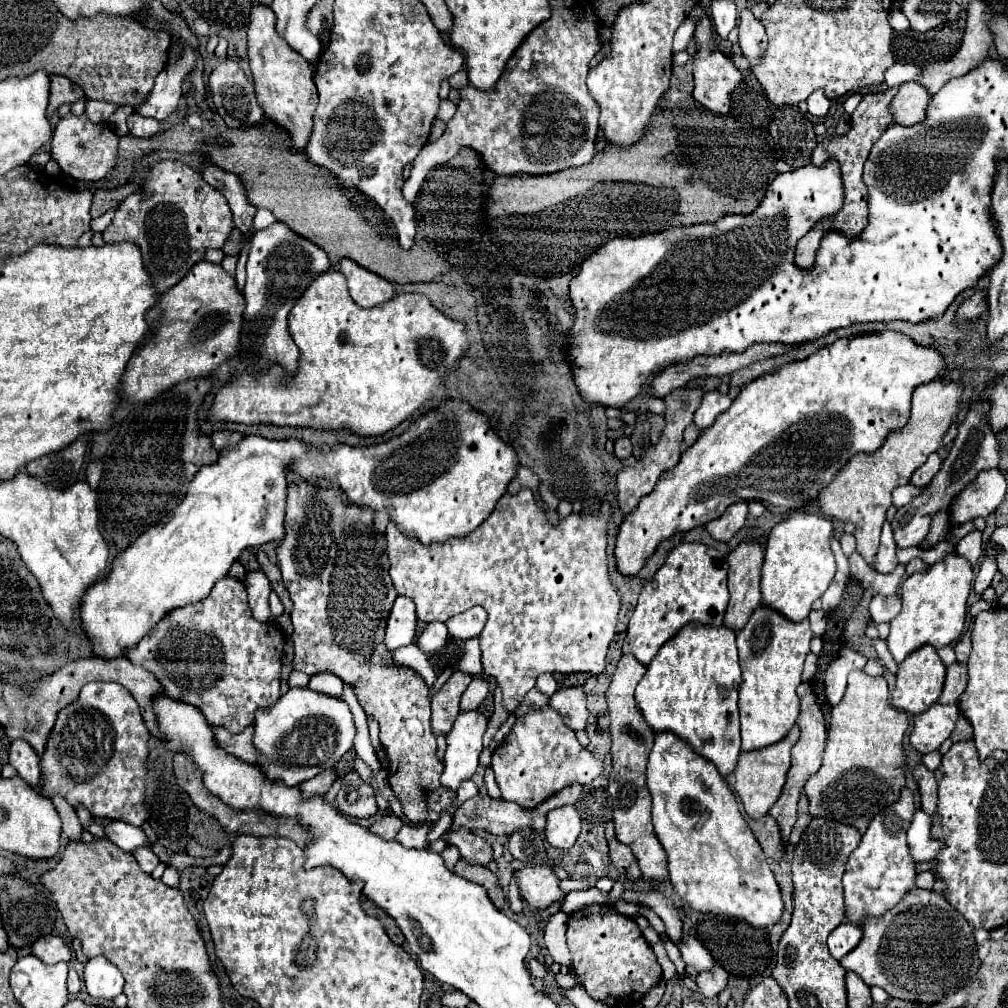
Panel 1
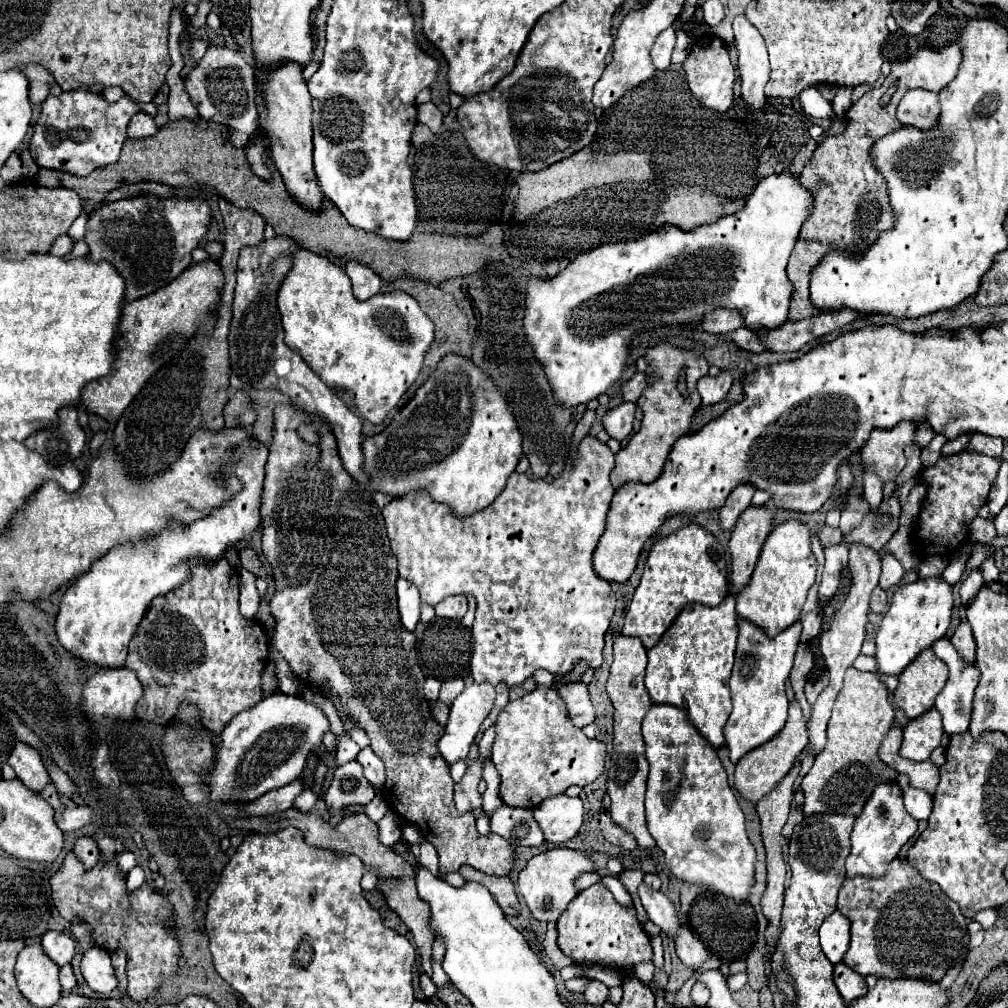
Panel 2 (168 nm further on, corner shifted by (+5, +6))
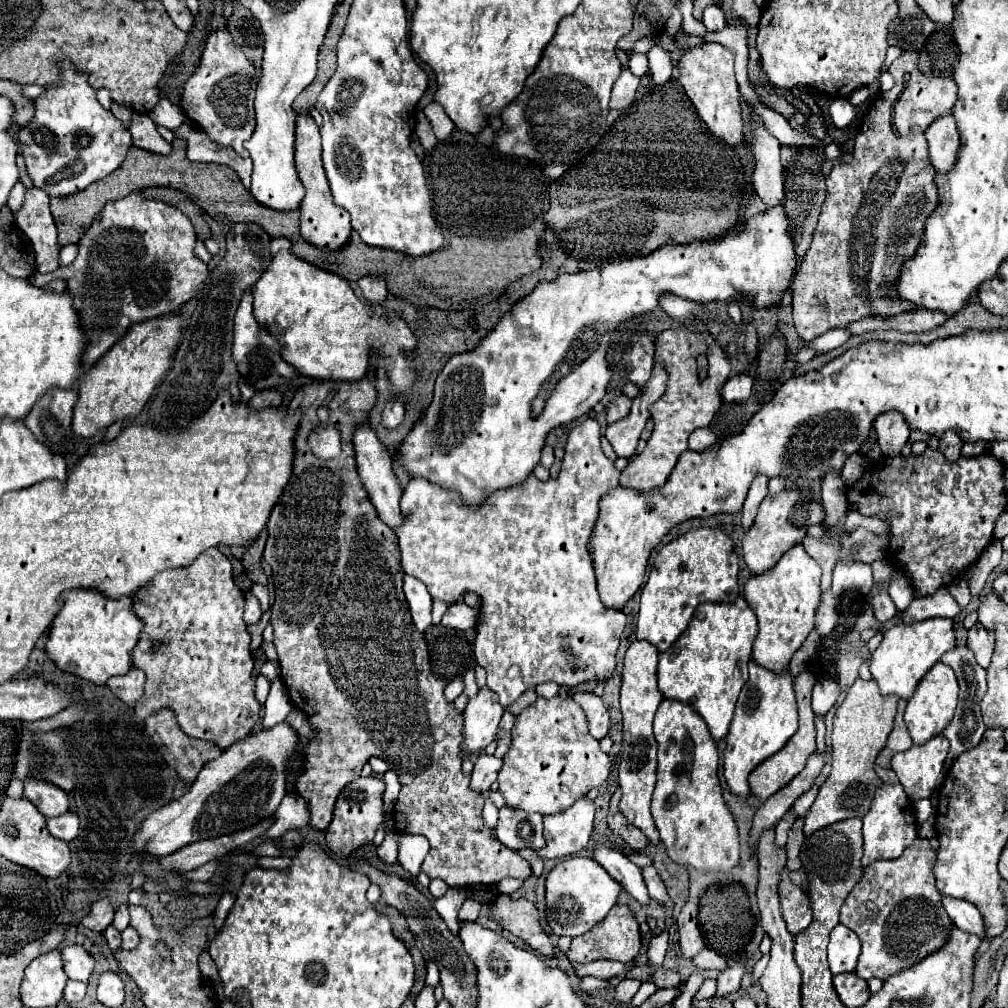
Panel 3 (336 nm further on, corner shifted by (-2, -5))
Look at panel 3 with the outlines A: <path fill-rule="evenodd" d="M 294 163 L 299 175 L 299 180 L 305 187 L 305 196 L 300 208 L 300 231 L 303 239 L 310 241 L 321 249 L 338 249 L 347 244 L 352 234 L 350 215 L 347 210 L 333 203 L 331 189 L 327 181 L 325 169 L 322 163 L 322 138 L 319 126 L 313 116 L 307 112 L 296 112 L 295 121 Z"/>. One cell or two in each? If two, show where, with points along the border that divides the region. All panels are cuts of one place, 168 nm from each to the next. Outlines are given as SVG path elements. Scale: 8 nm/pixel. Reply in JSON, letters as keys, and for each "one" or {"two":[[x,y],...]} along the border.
{"A":"one"}

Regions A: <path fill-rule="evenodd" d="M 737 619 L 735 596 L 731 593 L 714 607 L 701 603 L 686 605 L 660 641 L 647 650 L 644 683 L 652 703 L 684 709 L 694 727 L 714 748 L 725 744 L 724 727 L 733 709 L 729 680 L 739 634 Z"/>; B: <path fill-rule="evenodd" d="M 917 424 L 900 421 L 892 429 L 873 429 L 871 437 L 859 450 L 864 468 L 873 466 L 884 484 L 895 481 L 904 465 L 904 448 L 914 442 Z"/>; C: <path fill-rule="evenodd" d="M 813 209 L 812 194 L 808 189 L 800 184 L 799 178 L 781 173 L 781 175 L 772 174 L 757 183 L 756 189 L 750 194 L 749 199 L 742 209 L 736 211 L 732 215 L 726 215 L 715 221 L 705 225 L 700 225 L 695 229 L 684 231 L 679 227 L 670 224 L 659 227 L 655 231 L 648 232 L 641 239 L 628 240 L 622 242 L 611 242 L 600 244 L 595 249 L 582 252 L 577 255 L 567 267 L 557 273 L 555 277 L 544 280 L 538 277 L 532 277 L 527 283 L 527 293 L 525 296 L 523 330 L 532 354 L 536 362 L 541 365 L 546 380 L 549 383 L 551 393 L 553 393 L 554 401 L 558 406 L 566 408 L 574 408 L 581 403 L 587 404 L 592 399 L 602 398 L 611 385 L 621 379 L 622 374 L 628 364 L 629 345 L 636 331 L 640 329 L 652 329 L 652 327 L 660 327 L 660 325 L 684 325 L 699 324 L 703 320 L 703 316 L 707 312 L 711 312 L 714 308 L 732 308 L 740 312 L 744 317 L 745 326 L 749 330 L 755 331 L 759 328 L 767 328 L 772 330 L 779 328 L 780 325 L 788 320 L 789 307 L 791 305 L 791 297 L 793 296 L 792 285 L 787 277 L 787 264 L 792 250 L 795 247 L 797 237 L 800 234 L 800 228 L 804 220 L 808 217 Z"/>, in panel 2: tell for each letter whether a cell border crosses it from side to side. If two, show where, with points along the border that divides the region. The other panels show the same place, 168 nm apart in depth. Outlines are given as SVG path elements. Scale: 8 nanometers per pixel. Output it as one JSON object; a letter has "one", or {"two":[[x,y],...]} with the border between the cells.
{"A":"one","B":"one","C":"one"}

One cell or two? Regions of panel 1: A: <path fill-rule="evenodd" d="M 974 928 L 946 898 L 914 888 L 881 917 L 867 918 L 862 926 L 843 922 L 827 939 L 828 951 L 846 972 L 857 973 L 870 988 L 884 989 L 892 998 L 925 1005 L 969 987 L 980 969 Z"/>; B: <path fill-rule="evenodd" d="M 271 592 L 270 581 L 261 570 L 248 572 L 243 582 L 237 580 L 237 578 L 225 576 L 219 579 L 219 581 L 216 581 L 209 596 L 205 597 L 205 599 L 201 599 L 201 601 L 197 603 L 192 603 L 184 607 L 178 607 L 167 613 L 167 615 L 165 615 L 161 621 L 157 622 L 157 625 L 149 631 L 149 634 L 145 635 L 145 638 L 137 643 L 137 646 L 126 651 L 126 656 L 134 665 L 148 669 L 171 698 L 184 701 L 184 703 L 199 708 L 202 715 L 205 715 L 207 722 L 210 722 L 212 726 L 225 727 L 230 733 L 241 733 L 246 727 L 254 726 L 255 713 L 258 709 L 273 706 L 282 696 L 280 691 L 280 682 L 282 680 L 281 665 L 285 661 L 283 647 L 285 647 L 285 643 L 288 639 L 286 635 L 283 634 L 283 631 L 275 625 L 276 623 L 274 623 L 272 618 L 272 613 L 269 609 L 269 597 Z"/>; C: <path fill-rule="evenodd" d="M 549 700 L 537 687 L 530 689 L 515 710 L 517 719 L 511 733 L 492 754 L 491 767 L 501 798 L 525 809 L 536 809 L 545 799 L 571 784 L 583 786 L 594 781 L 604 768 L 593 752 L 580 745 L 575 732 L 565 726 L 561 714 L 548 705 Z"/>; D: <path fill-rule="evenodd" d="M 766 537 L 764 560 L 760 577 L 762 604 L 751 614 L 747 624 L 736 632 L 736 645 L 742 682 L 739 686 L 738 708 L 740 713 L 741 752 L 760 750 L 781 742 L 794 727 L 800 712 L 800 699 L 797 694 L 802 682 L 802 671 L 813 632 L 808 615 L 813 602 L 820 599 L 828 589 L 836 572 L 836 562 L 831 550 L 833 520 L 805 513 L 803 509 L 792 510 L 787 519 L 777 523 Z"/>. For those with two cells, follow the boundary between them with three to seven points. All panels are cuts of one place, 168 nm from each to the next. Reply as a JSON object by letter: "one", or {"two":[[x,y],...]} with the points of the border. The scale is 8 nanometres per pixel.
{"A":{"two":[[862,926],[862,936],[858,943],[840,960]]},"B":{"two":[[242,582],[247,593],[247,601],[251,613],[258,620],[267,621],[272,619]]},"C":{"two":[[547,705],[527,712],[517,718]]},"D":{"two":[[762,604],[778,610],[794,621],[807,618]]}}

